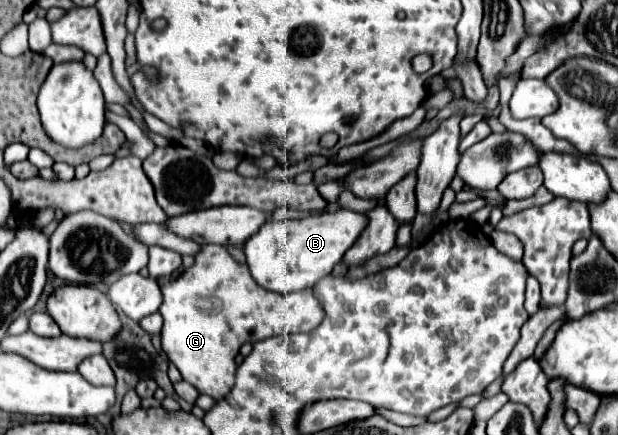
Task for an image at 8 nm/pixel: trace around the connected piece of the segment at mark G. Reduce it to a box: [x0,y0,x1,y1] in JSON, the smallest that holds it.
[162,244,324,400]

